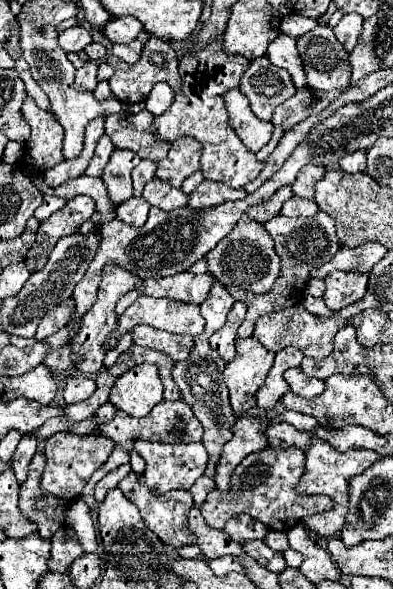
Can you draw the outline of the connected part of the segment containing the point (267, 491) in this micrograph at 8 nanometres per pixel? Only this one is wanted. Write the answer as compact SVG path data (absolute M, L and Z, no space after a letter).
M267 447L263 451L247 455L237 469L231 475L229 489L209 491L205 503L199 507L201 515L205 517L207 525L213 529L221 529L227 519L231 519L237 513L247 513L253 519L261 521L269 529L275 531L289 531L297 523L301 523L303 517L323 513L333 507L333 499L319 495L319 497L303 497L295 493L295 485L305 473L305 453L291 447L291 449L273 449Z

